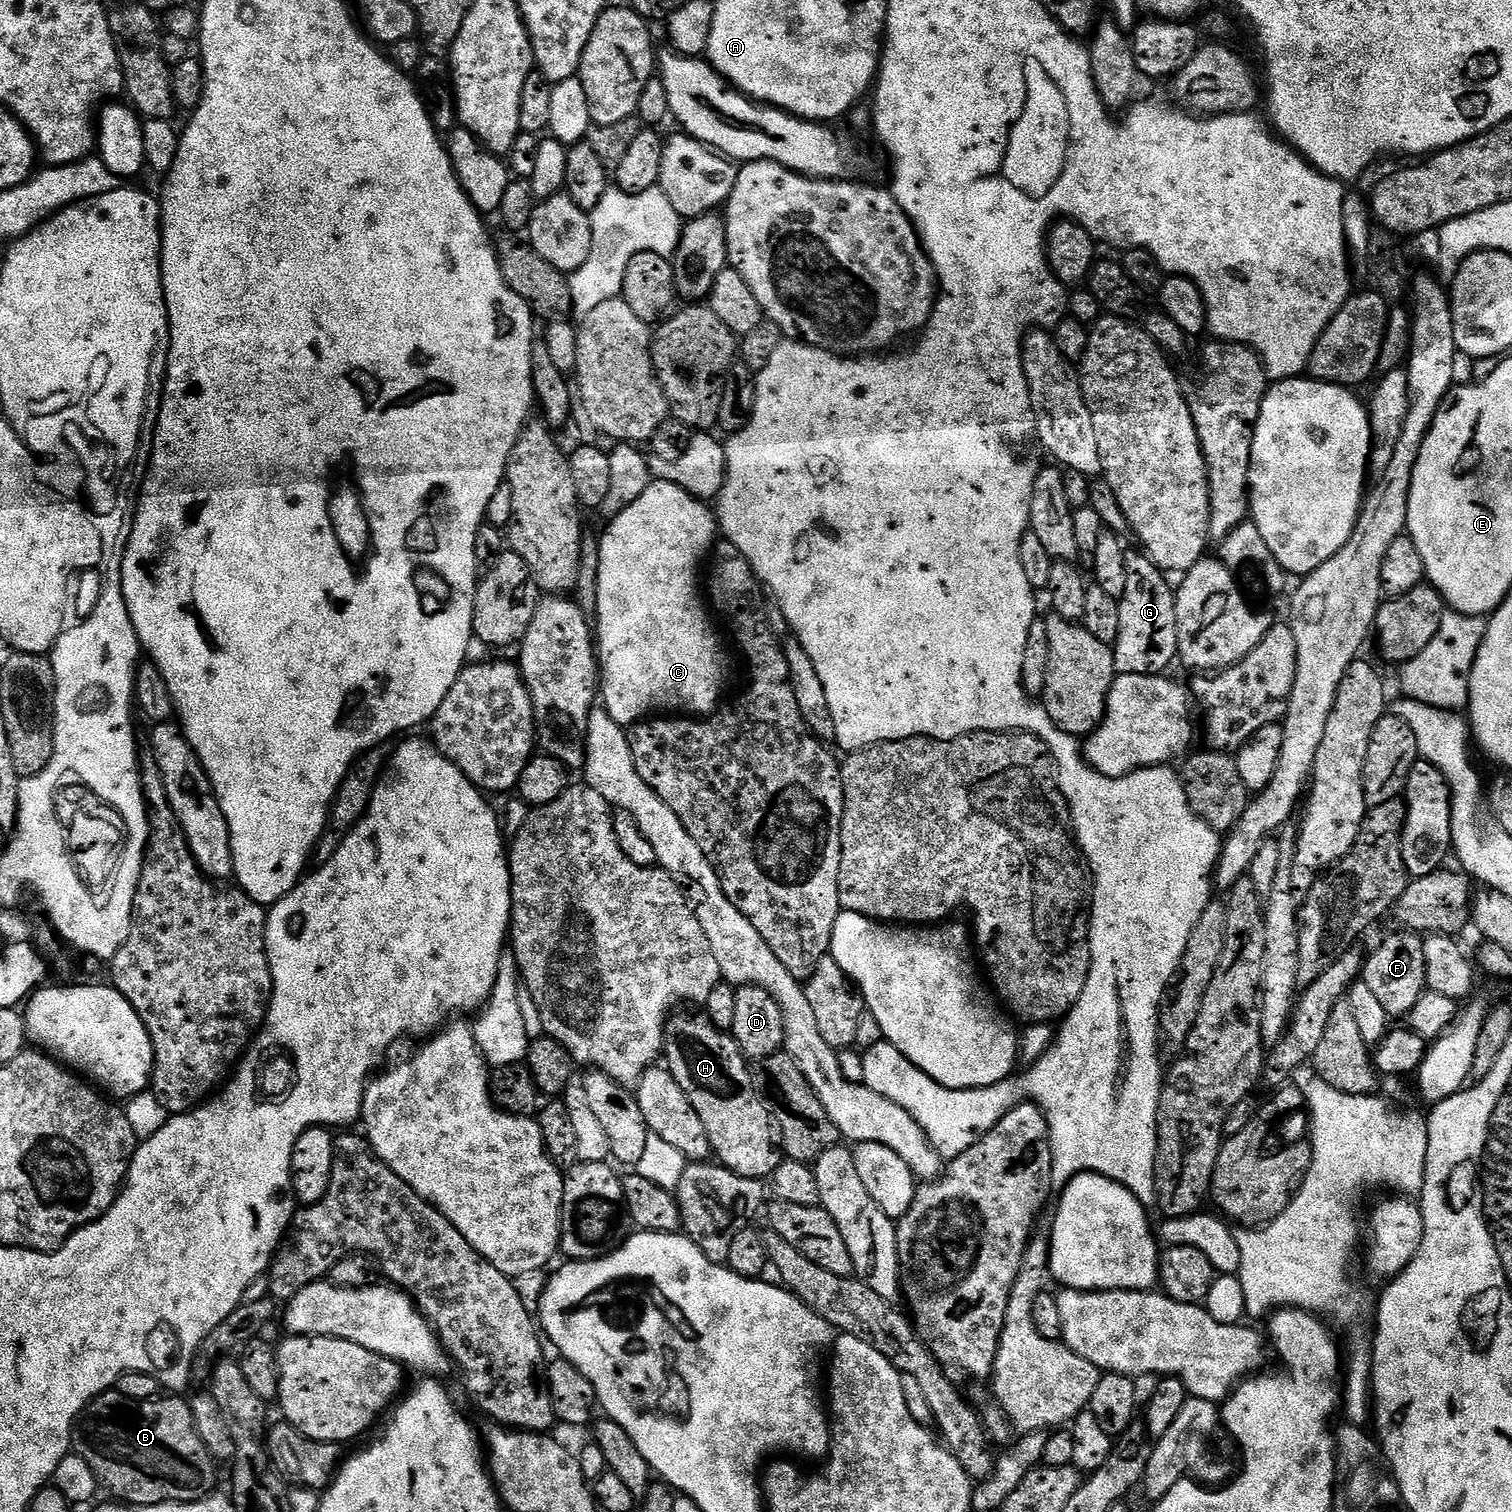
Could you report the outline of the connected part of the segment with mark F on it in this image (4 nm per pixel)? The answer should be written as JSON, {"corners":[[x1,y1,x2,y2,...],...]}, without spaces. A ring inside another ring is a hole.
{"corners":[[1395,930,1376,949,1365,955,1362,982,1378,997,1382,1010,1390,1018,1407,1017,1428,987,1424,941,1411,930]]}

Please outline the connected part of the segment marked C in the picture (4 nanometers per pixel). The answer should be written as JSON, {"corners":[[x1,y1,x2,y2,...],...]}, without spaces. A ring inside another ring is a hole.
{"corners":[[655,481,622,514,607,521,608,529,600,536,600,565,598,566,598,610,594,625,594,640,598,645,598,692,602,697,602,706,621,726,631,726,653,714,711,714,721,703,720,691,724,688,724,656,720,653,720,640,712,629,709,609,702,599,702,565,718,540,718,520,703,500,696,499,678,485,670,481]]}

